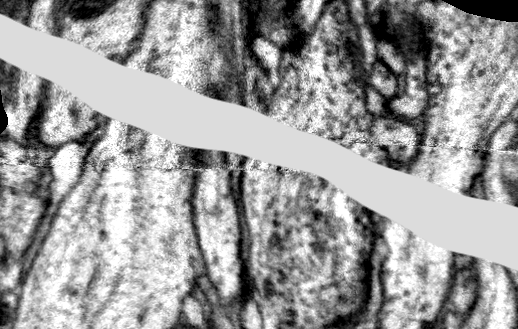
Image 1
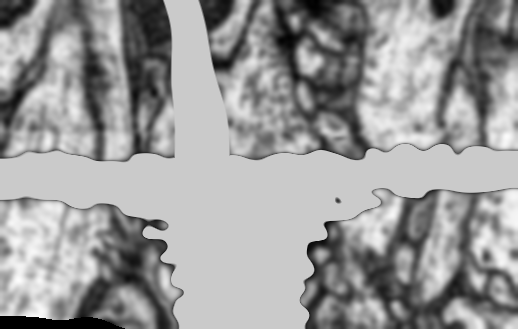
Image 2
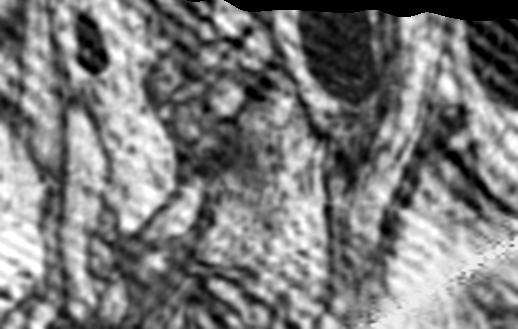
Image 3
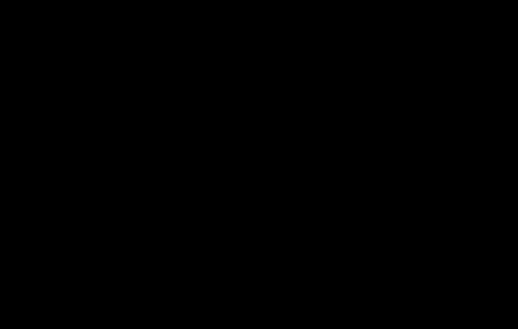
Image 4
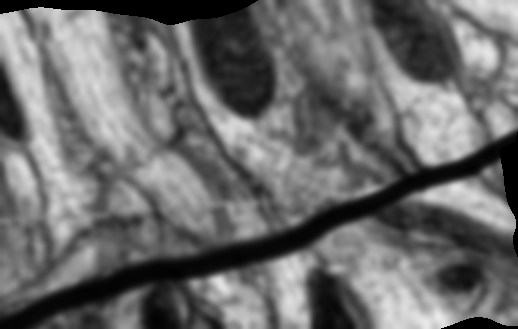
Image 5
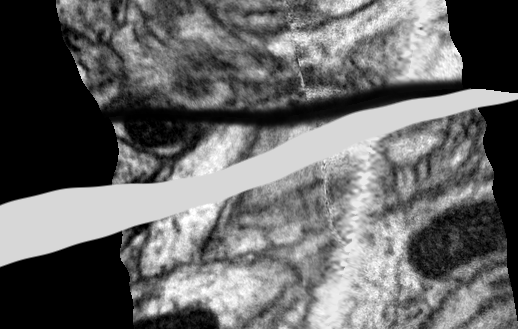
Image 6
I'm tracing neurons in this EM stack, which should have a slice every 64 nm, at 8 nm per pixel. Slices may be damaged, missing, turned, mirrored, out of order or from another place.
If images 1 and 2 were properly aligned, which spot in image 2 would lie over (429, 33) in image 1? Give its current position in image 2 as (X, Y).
(359, 7)

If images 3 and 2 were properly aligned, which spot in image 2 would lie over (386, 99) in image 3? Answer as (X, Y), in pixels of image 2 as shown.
(123, 40)

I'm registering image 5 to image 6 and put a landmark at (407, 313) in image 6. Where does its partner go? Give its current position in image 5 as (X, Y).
(308, 126)

